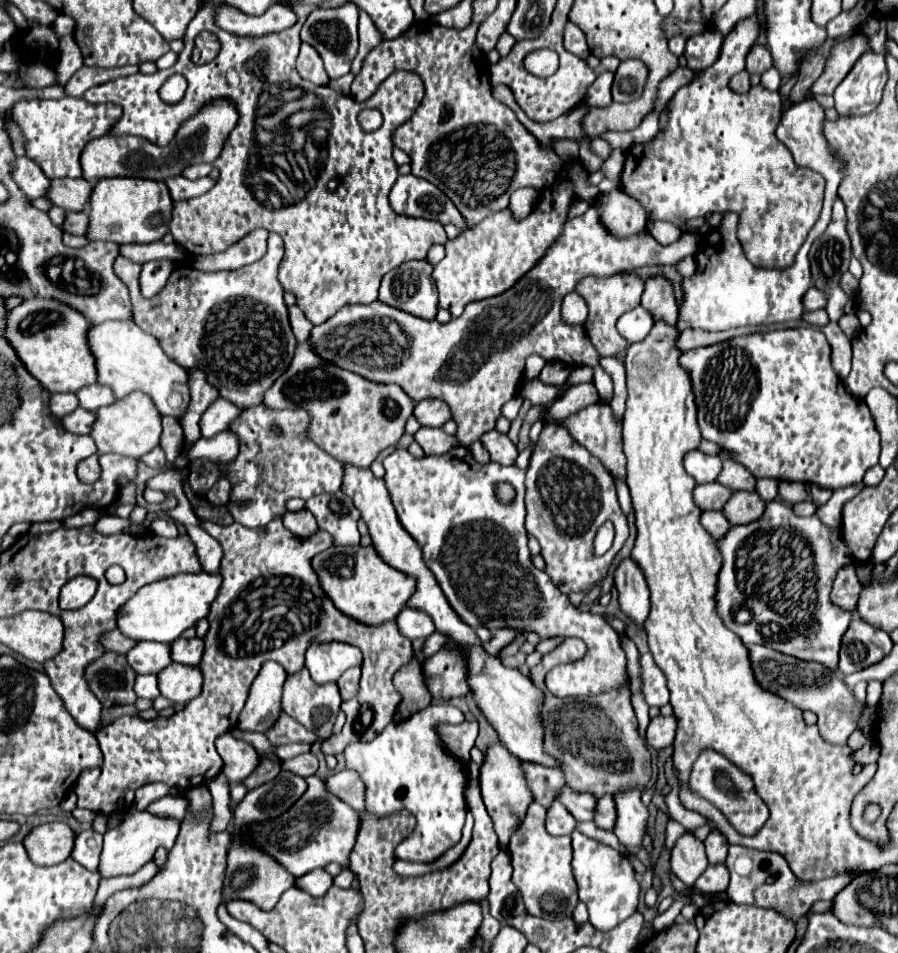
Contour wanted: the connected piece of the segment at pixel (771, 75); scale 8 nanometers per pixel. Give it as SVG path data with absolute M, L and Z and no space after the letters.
M770 68L762 74L762 82L760 82L766 90L778 90L780 86L780 74L776 72L776 68Z

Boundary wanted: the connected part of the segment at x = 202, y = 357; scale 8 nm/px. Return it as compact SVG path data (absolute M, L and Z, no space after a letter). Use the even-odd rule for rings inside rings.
M270 234L268 252L258 262L230 272L226 270L200 272L192 266L178 266L170 274L164 290L150 300L144 298L140 292L140 284L138 284L138 276L142 270L140 264L124 256L118 256L114 262L114 272L130 290L134 322L146 334L152 334L160 342L164 354L170 360L178 362L182 368L194 368L194 366L202 368L208 376L208 382L216 384L216 388L220 390L220 396L244 410L262 402L262 394L266 392L268 384L272 384L272 380L276 380L276 376L280 376L280 372L288 368L296 350L296 338L292 336L288 310L282 298L284 290L276 278L282 256L284 256L282 238L278 234Z

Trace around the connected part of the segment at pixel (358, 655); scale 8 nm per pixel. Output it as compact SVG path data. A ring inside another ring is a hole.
M314 642L306 650L306 668L314 682L336 682L348 668L362 664L362 652L344 642Z

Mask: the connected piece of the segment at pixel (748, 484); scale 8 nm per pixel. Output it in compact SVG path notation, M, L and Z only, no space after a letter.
M728 458L728 460L724 460L722 472L720 472L716 482L726 484L730 490L748 490L748 492L752 492L754 484L756 484L756 478L742 464L736 464L734 460Z

